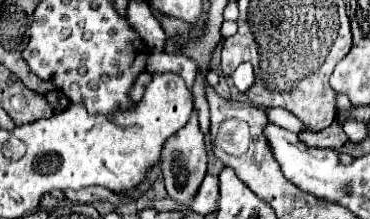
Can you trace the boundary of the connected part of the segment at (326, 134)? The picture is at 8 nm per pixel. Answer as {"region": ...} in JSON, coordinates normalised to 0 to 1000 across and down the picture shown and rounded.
{"region":[[[900,557],[889,584],[878,584],[873,603],[814,603],[808,630],[846,667],[846,676],[900,676],[900,685],[922,685],[932,648],[943,648],[938,612],[927,603],[916,557]]]}

